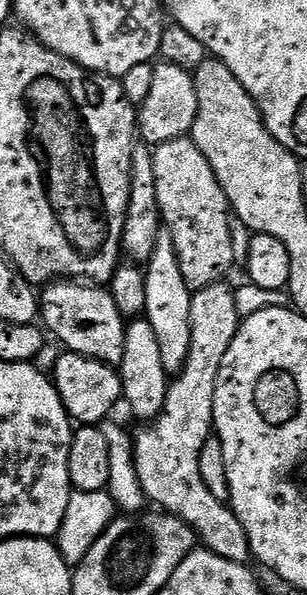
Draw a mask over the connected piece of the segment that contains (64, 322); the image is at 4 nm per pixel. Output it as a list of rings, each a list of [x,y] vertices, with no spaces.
[[[53,282],[47,285],[42,292],[42,324],[51,335],[53,332],[58,339],[64,340],[63,347],[67,351],[113,366],[122,362],[126,321],[118,306],[114,306],[114,298],[107,287],[91,282]]]

